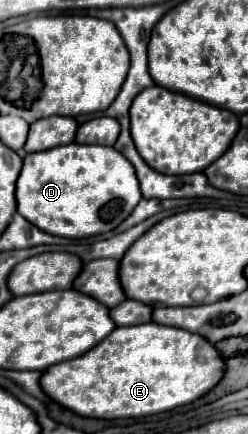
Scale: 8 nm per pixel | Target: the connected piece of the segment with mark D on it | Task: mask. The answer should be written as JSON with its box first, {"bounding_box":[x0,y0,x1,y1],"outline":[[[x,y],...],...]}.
{"bounding_box":[16,142,142,238],"outline":[[[72,142],[44,152],[26,154],[16,184],[16,200],[18,214],[22,214],[28,222],[36,224],[36,228],[64,238],[88,238],[110,232],[120,222],[124,222],[142,200],[142,192],[132,164],[128,164],[128,160],[120,156],[120,152],[116,152],[112,146],[84,146]]]}

